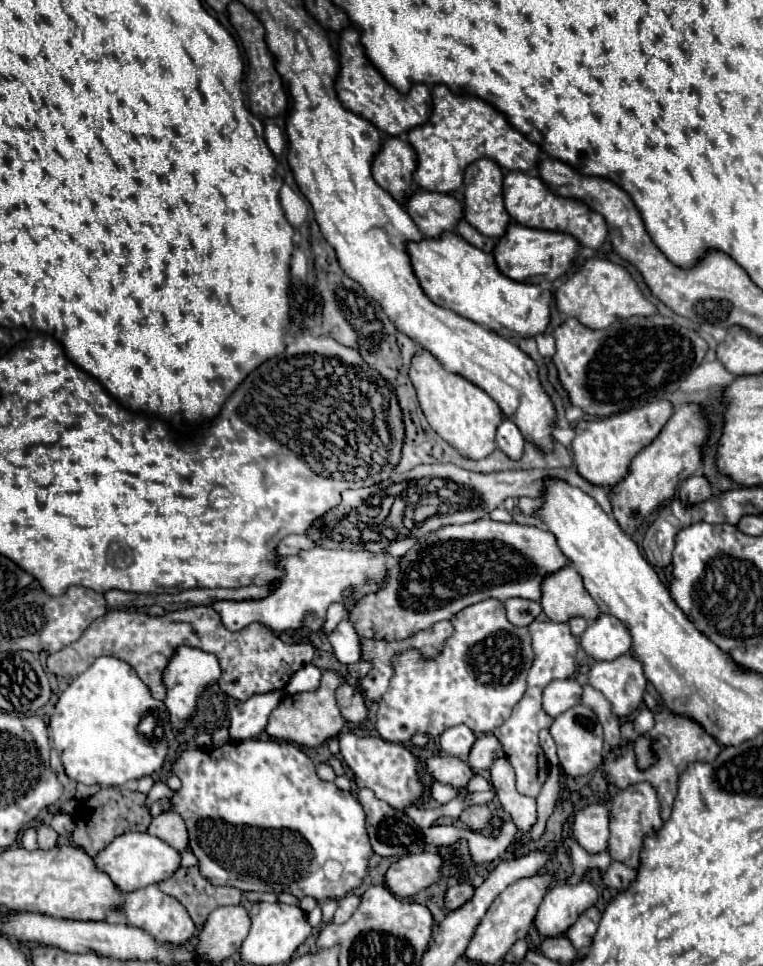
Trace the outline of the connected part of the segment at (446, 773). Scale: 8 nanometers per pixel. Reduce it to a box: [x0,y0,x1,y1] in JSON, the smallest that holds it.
[426,755,474,797]

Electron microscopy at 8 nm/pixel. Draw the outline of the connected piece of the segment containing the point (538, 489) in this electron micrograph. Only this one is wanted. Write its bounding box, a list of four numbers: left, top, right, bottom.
[402,465,612,527]

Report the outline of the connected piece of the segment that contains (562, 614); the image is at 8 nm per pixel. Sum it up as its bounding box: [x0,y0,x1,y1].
[542,567,600,621]

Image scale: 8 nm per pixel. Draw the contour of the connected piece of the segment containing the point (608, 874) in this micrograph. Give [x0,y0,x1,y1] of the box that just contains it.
[600,861,636,891]

